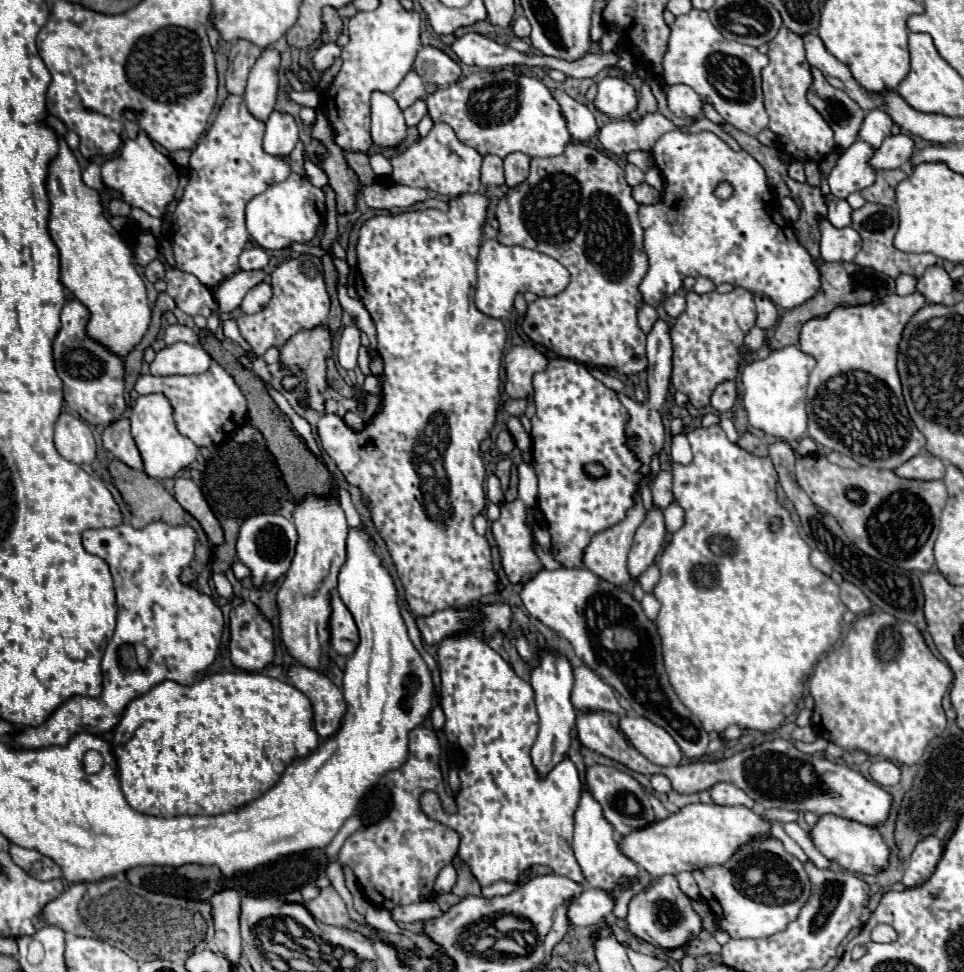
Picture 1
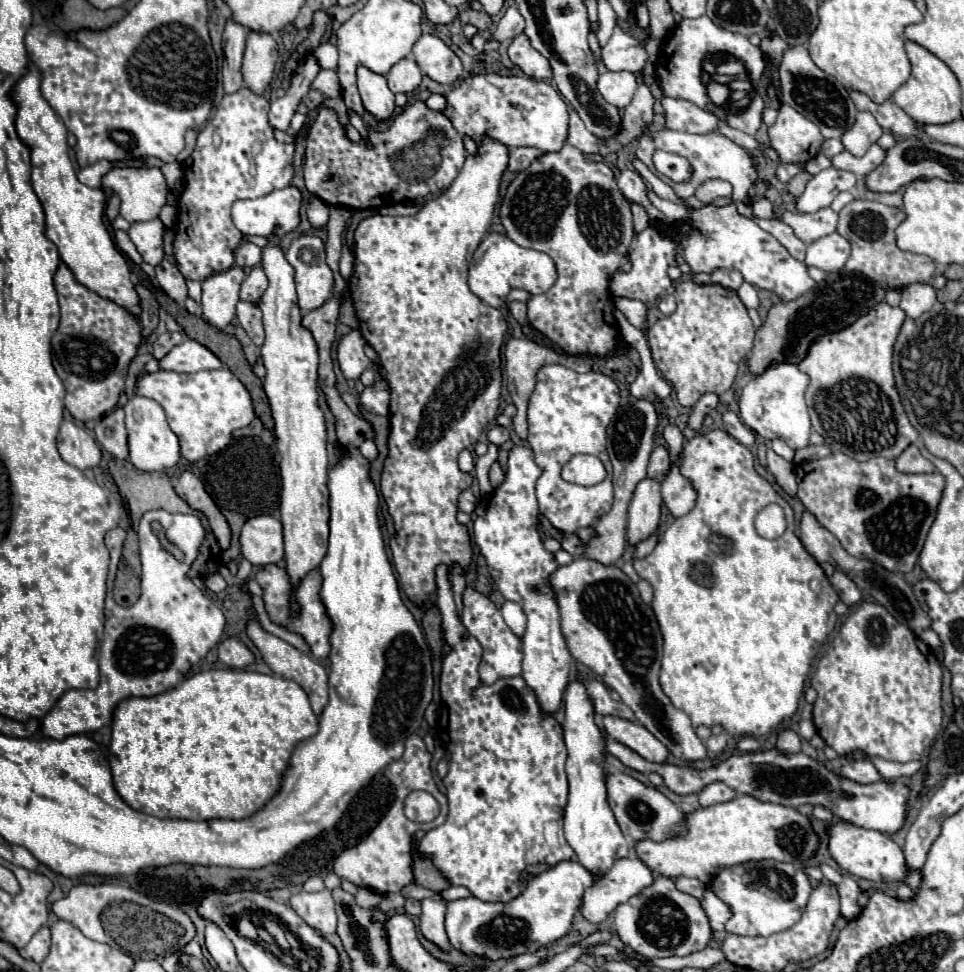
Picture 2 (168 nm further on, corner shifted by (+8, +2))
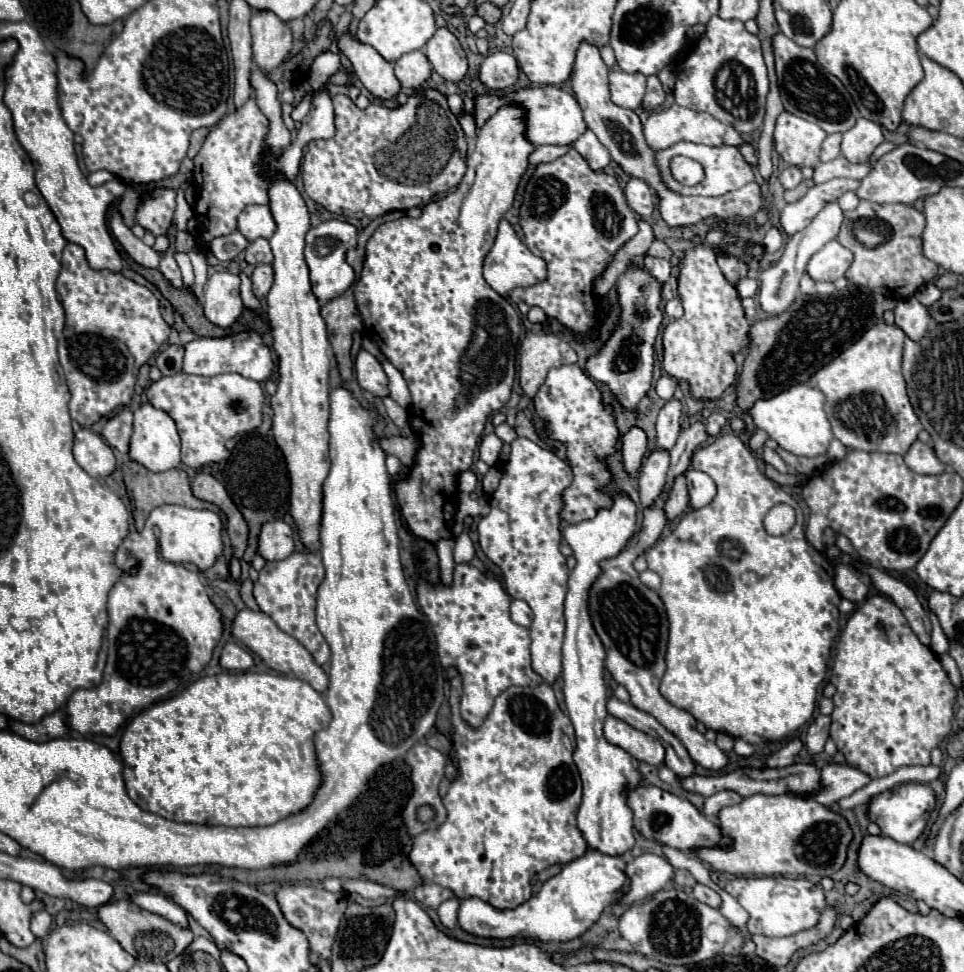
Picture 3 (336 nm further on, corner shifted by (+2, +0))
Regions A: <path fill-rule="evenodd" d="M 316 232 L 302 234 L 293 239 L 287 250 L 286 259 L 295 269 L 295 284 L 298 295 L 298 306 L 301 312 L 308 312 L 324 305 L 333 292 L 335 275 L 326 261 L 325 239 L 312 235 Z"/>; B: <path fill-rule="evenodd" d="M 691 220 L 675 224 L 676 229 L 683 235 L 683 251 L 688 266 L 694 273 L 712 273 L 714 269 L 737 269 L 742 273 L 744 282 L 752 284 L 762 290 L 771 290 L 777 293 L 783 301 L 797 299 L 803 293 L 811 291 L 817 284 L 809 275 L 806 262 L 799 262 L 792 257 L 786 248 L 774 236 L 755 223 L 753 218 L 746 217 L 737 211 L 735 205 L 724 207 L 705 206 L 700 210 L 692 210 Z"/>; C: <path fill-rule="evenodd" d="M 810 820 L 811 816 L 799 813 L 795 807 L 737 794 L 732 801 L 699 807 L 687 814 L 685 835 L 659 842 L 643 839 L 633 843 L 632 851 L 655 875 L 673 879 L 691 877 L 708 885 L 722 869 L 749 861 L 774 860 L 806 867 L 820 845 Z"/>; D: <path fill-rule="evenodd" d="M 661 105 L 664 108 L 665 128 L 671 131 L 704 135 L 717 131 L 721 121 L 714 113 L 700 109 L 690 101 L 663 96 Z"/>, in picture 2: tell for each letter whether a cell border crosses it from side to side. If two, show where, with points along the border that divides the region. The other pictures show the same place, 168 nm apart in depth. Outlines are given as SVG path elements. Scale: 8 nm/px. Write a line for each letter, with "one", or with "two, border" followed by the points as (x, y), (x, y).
A: one
B: one
C: one
D: one

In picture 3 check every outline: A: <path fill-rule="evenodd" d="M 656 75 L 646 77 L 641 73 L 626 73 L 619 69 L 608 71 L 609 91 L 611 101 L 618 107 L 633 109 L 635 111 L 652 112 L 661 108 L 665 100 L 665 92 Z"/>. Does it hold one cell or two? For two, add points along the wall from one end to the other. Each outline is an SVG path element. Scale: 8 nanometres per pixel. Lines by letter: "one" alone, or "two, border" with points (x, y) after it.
A: two, border (647, 77), (644, 93), (640, 109)

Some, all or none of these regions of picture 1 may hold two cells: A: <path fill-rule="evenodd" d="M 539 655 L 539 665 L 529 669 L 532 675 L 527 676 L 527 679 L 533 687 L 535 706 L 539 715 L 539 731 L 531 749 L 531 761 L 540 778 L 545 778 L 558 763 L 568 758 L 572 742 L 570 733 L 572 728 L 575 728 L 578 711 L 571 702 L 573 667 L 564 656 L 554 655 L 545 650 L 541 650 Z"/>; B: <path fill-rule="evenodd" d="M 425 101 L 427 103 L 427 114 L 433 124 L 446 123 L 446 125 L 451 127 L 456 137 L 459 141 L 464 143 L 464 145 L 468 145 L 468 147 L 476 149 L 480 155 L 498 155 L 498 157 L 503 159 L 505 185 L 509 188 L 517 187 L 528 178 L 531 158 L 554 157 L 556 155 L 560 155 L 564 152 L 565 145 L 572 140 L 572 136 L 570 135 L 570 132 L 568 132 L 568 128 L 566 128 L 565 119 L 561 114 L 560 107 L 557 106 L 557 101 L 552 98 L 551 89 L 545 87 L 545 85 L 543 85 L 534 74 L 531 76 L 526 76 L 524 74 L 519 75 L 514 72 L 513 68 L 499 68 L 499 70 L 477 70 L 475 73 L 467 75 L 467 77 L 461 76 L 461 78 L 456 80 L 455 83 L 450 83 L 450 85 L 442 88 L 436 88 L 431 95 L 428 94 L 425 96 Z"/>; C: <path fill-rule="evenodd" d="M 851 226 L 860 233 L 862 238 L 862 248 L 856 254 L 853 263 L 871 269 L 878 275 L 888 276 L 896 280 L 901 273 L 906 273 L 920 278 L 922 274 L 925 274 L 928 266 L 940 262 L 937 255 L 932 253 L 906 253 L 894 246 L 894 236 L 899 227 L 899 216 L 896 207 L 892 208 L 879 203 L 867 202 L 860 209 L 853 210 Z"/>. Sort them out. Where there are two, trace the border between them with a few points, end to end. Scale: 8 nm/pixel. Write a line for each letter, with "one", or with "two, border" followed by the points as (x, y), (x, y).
A: one
B: two, border (530, 158), (523, 152), (516, 151), (511, 152), (503, 160)
C: one

